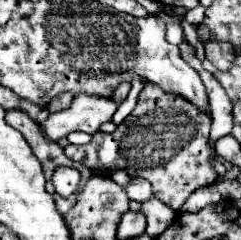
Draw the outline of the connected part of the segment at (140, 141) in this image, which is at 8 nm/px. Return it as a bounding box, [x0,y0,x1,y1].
[64,83,216,211]

